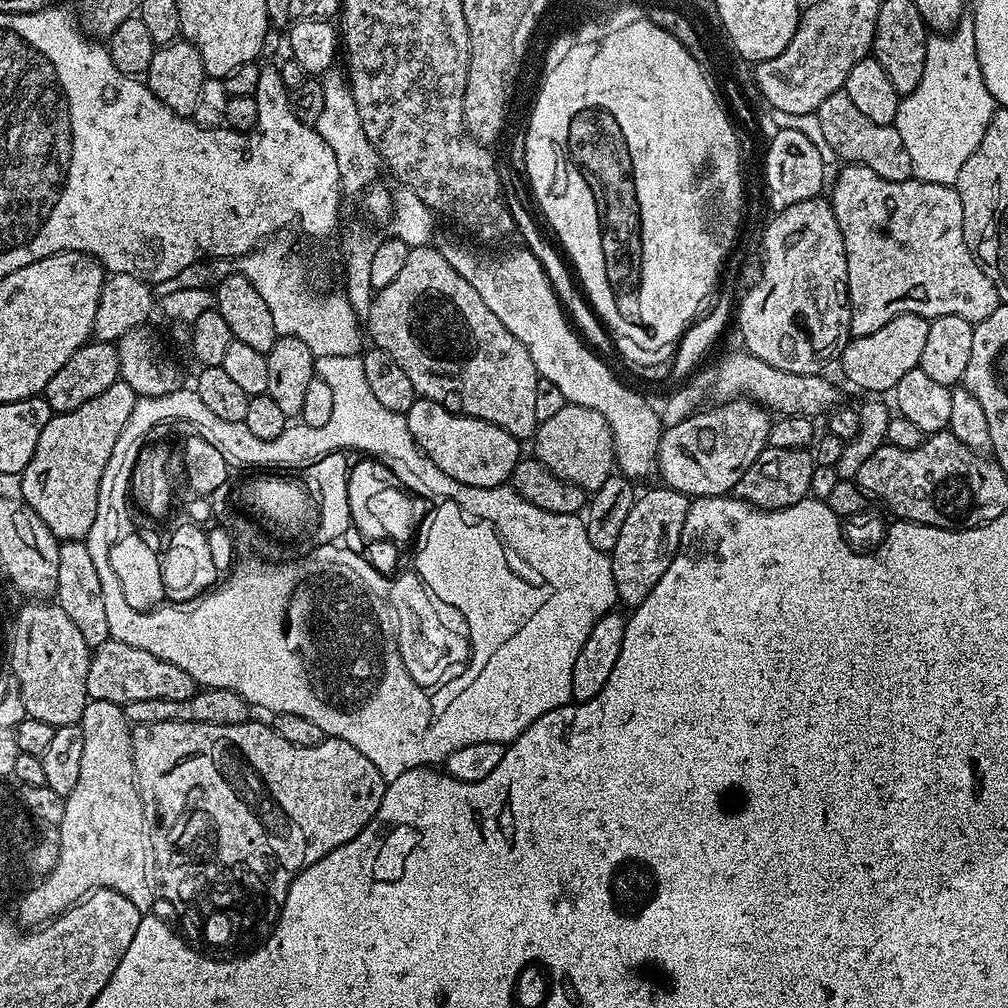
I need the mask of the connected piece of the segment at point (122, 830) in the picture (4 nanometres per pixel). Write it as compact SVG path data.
M101 700L88 701L79 726L82 730L82 767L74 790L70 790L70 794L64 797L64 813L59 825L60 847L55 853L56 865L48 868L48 876L44 880L19 897L19 923L24 926L47 924L49 920L61 916L66 909L98 888L121 892L123 896L130 898L130 902L134 902L134 906L138 906L141 914L151 900L150 892L154 881L148 873L150 836L146 831L144 803L136 785L136 771L132 761L132 728L121 705Z

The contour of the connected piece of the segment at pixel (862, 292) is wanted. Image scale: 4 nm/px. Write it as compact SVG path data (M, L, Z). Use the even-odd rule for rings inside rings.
M845 163L843 167L832 184L830 203L846 250L851 335L874 334L874 330L902 314L929 318L954 314L973 322L990 318L1001 305L1000 295L966 246L962 198L958 198L955 187L927 184L915 178L902 182L883 180L865 164Z

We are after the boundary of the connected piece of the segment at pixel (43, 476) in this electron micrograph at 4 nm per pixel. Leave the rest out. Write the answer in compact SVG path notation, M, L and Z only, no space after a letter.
M119 379L110 390L102 390L98 398L90 398L78 410L57 412L46 422L30 466L18 477L19 495L46 522L57 540L84 540L91 532L96 521L102 470L110 462L114 442L118 442L118 434L122 434L122 426L130 419L137 398L136 392Z

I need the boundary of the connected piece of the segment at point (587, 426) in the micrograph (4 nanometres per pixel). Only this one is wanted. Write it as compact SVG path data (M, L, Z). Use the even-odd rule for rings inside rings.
M564 403L558 414L539 421L535 444L535 459L543 462L559 480L570 482L585 493L597 492L602 482L614 475L616 451L612 445L612 431L606 418L590 406Z

